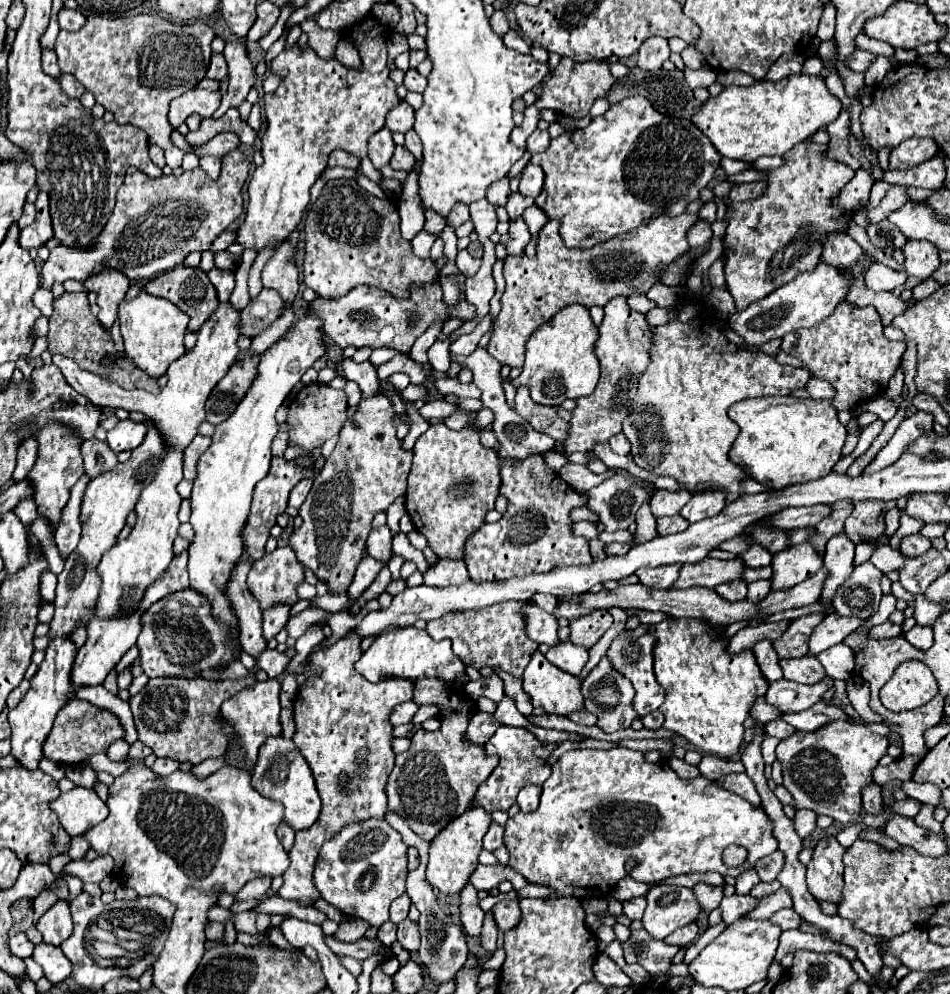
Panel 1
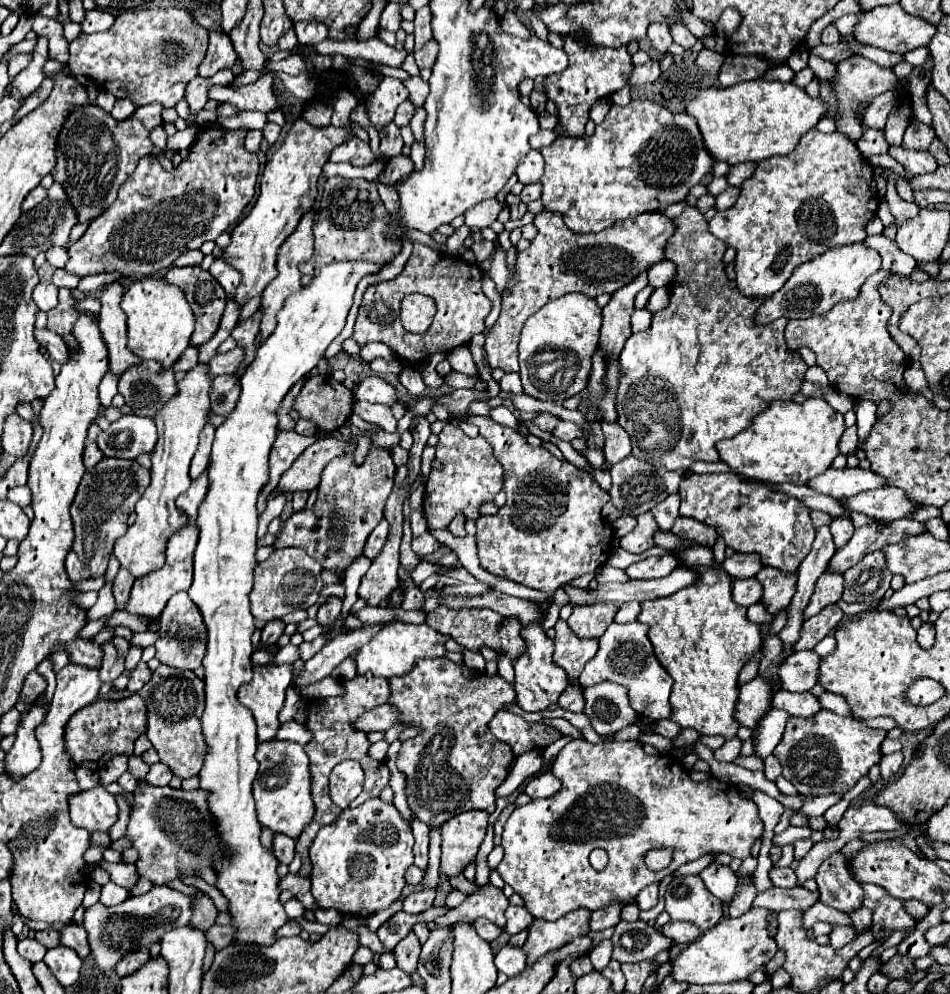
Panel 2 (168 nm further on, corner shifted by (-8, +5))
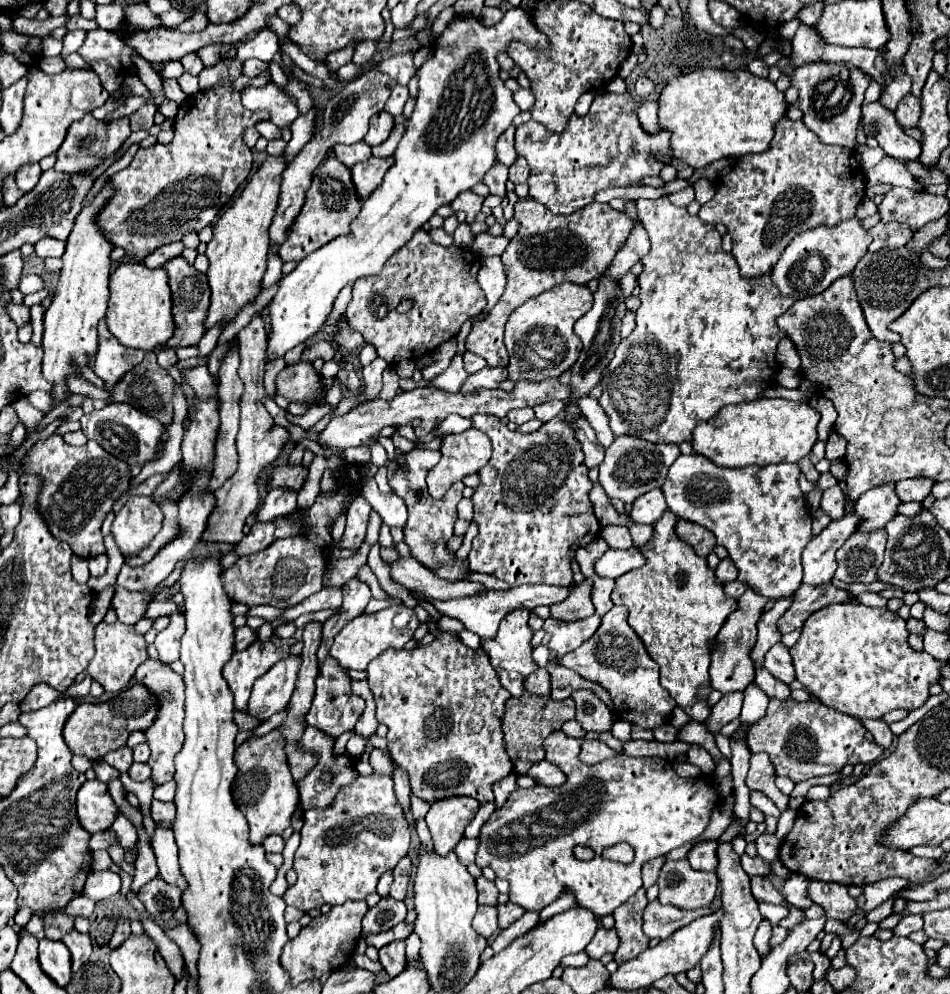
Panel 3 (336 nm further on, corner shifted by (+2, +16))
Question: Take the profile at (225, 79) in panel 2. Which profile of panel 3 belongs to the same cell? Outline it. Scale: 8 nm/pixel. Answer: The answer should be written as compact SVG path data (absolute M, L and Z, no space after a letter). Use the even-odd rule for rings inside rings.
M210 44L210 46L196 50L196 54L204 62L204 66L214 66L220 62L220 48L222 48L220 44Z

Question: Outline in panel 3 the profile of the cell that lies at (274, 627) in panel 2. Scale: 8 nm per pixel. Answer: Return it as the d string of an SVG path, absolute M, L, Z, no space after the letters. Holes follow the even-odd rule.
M248 626L236 628L236 636L234 636L234 650L244 650L244 648L248 648L254 640L256 640L256 634L254 634L252 628L248 628Z

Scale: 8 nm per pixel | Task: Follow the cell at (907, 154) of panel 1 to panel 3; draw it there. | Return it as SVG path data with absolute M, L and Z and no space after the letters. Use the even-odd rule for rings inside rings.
M906 94L896 108L896 120L902 128L914 128L920 120L920 100L916 96Z

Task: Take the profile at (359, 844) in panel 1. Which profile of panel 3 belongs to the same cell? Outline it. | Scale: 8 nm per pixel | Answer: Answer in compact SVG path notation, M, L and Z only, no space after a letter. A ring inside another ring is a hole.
M382 774L356 776L348 788L340 788L334 804L304 812L302 840L294 856L296 884L284 894L284 902L302 912L324 904L364 900L376 892L380 876L392 870L410 850L410 830L402 806L392 788L392 778Z

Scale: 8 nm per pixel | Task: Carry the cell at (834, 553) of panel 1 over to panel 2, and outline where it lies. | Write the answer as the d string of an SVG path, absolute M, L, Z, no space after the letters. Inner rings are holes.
M838 517L838 519L832 521L830 531L832 531L832 537L834 537L834 545L844 547L846 541L850 539L850 535L854 533L854 525L848 517Z

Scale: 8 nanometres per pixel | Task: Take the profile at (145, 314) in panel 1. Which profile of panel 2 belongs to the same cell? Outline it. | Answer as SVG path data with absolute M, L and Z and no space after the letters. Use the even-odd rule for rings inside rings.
M150 277L134 281L126 289L120 305L128 317L128 349L140 359L158 361L166 369L172 367L190 345L190 335L194 331L194 313L186 303L184 293L170 283L164 283L164 279Z

